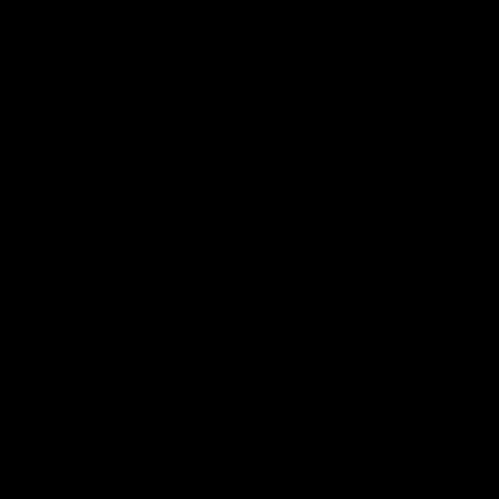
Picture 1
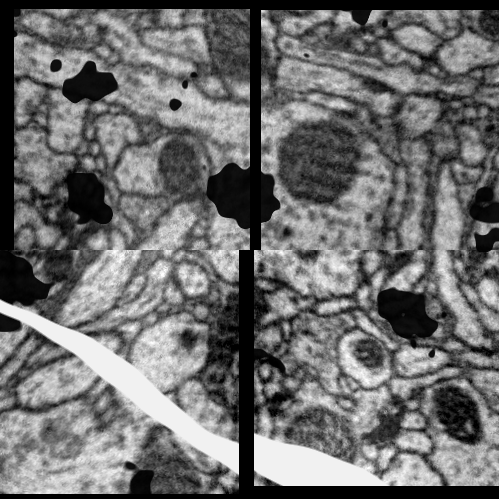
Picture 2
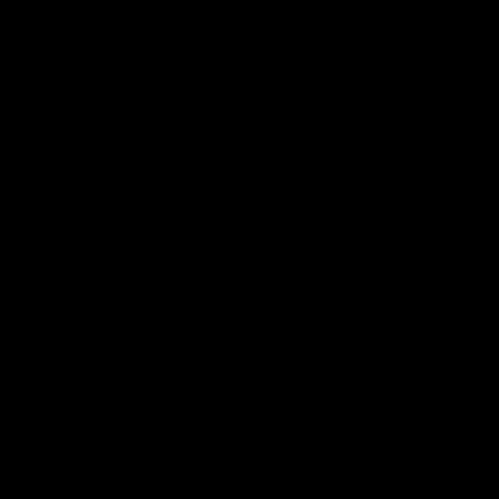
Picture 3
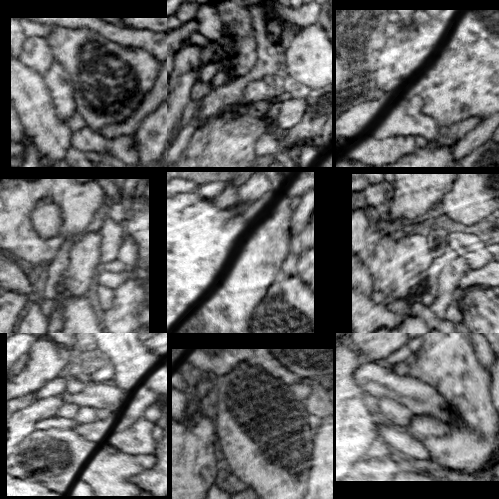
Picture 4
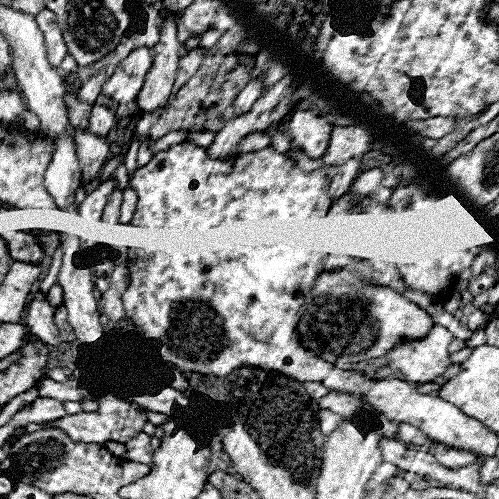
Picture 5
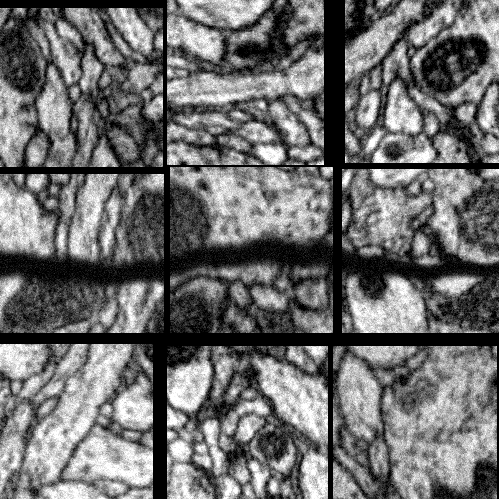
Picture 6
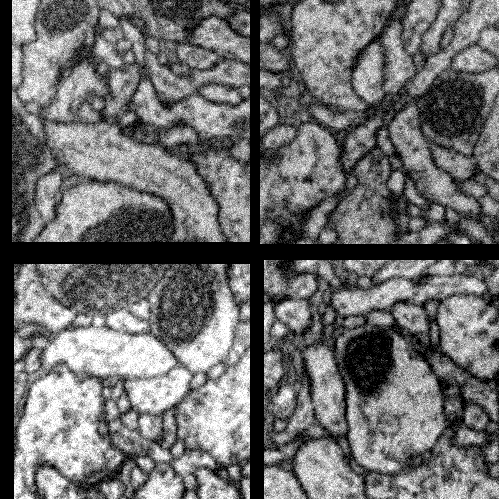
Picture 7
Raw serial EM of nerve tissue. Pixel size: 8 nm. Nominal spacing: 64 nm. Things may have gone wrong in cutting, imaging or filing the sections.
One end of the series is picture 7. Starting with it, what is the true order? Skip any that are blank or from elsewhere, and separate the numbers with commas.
7, 4, 5, 6, 2

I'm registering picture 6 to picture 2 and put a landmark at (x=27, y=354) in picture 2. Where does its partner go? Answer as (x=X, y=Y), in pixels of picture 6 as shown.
(x=342, y=448)

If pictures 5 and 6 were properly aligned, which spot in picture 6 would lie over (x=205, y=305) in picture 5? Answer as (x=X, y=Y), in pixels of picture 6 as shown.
(x=195, y=240)

